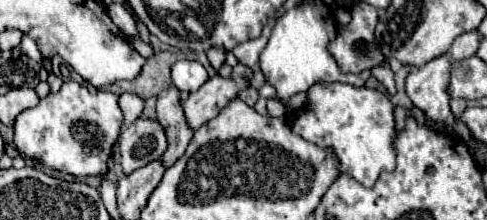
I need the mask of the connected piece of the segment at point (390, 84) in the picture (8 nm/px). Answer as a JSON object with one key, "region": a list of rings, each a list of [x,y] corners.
{"region":[[[382,65],[382,67],[376,67],[376,69],[372,69],[372,75],[384,85],[384,89],[386,89],[386,93],[388,95],[396,95],[396,87],[394,87],[394,73],[392,73],[392,69],[388,67],[388,65]]]}

